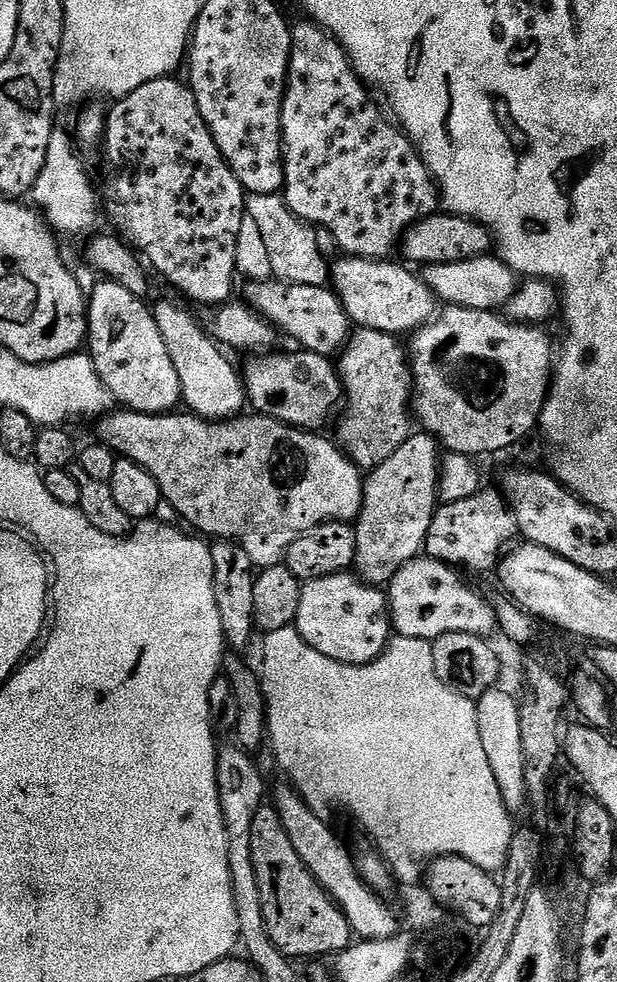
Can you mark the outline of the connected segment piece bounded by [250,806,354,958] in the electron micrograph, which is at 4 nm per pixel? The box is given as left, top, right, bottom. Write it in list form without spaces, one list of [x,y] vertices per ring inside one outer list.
[[[261,806],[254,814],[250,846],[254,854],[254,874],[258,874],[258,890],[262,890],[262,914],[266,918],[266,930],[280,952],[289,958],[331,957],[353,943],[352,927],[330,894],[326,894],[310,870],[304,868],[302,858],[298,858],[290,838],[286,838],[286,830],[282,830],[275,807]]]

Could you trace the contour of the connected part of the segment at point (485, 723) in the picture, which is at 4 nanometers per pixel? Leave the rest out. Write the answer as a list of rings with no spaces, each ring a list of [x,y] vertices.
[[[503,687],[491,688],[475,701],[476,725],[485,751],[486,762],[494,775],[495,791],[502,796],[503,804],[510,814],[527,809],[525,754],[522,751],[521,714],[517,697],[502,690]]]

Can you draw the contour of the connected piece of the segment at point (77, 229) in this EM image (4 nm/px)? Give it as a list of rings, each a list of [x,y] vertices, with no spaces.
[[[53,131],[50,150],[46,154],[46,166],[42,166],[42,174],[38,176],[38,182],[32,187],[30,200],[48,221],[53,232],[61,237],[84,235],[87,237],[96,224],[98,192],[97,189],[96,192],[92,189],[92,180],[88,177],[79,154],[72,149],[73,137],[69,133],[68,137],[66,133],[60,131]]]

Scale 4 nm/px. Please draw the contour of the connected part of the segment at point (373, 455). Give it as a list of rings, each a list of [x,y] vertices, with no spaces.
[[[356,328],[351,333],[350,343],[338,356],[346,407],[334,440],[344,455],[349,456],[361,470],[371,470],[386,462],[386,458],[390,458],[390,454],[394,454],[394,450],[398,450],[398,446],[402,446],[414,431],[414,416],[410,411],[414,400],[410,352],[396,340],[399,339],[390,332]]]

